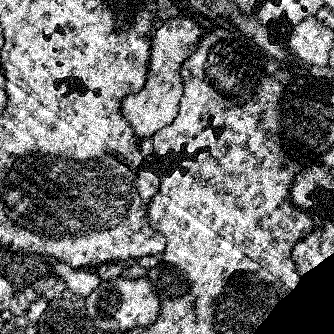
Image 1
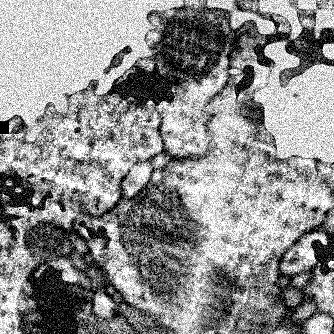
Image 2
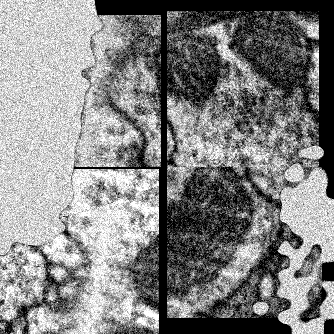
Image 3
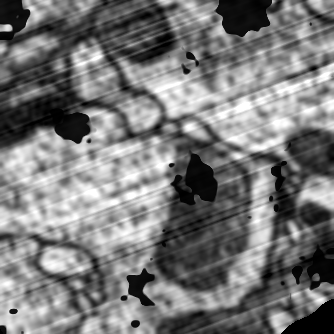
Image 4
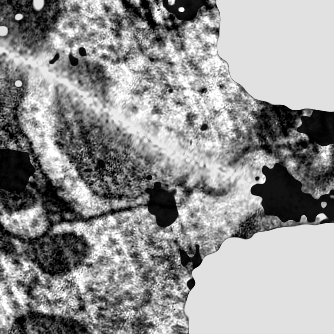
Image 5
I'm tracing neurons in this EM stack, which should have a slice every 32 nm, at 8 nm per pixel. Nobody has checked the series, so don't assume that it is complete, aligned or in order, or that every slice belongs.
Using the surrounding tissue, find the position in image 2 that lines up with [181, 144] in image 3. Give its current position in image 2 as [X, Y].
[155, 130]

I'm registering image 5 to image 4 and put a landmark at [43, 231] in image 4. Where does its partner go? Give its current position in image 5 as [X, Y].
[209, 20]

